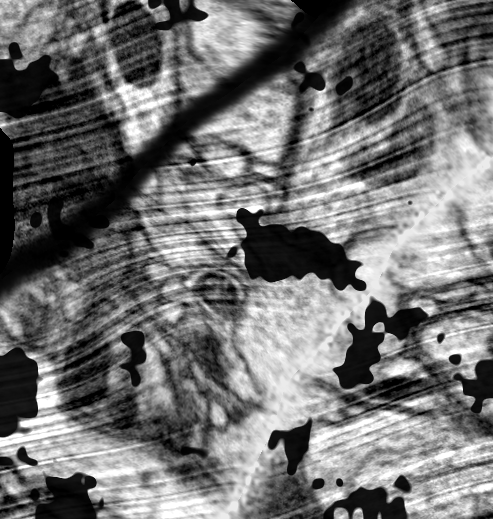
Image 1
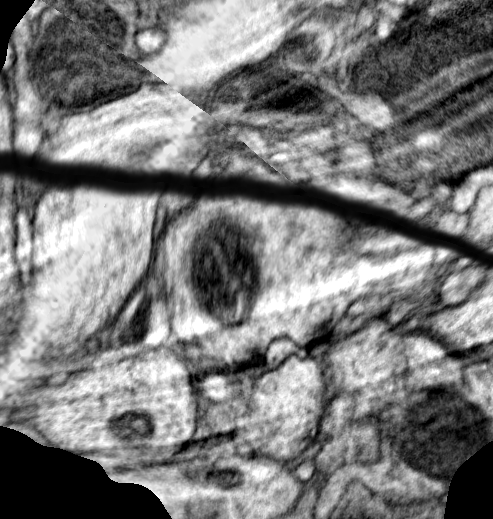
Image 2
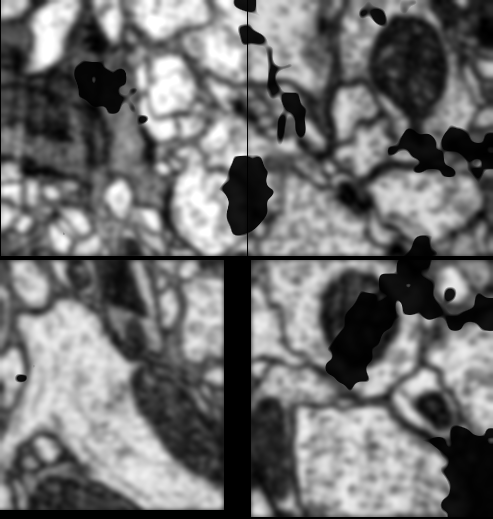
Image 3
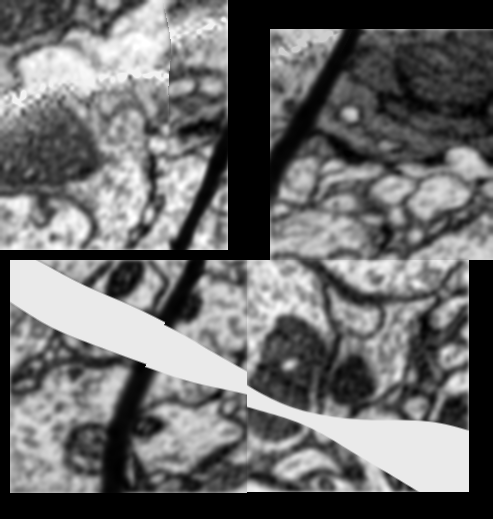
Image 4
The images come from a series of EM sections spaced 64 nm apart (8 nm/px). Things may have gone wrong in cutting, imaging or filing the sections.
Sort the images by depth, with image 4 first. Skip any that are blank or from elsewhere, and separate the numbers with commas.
4, 1, 2, 3

